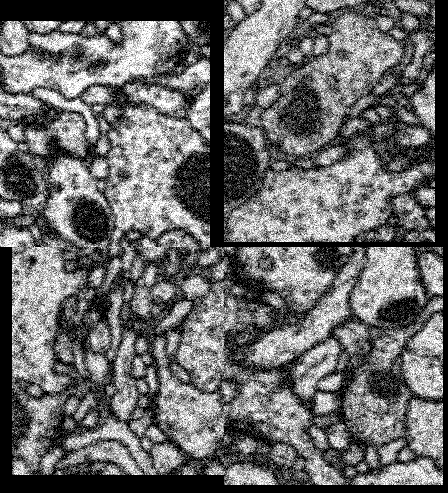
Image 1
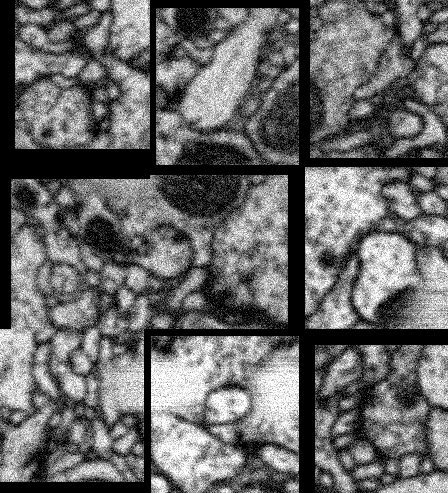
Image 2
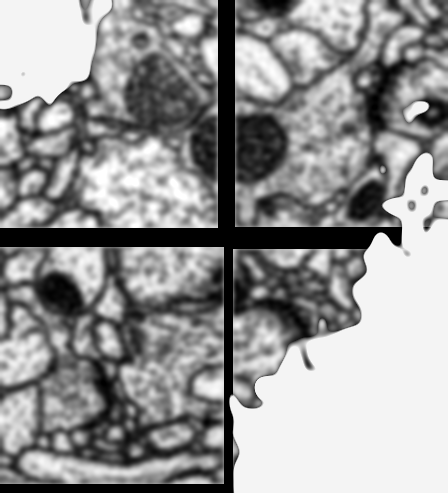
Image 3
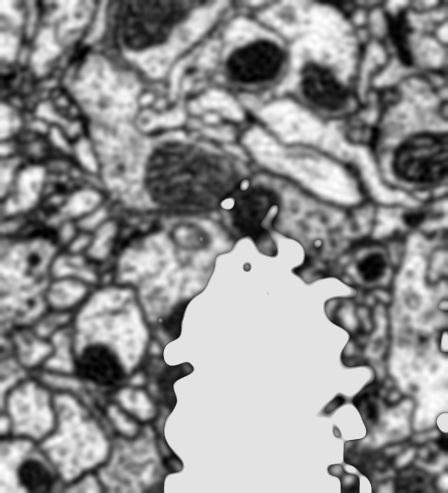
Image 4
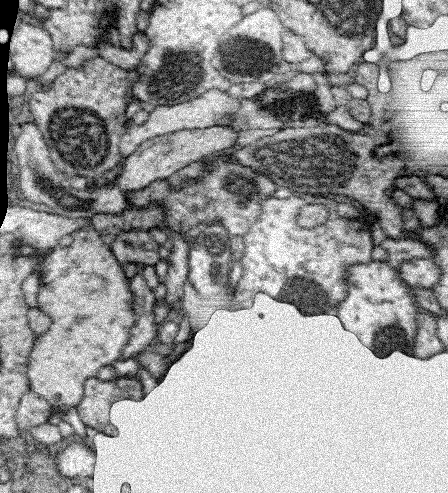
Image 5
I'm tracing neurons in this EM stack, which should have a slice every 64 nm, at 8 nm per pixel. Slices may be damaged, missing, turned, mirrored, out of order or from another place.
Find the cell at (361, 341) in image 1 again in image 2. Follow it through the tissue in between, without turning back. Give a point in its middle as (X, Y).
(377, 360)

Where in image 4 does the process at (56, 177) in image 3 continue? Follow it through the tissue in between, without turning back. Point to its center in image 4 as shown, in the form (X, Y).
(103, 239)

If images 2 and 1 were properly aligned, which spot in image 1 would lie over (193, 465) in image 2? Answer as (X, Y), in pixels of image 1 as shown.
(199, 436)

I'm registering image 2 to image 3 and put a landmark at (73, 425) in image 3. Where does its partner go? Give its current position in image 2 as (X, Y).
(392, 452)

